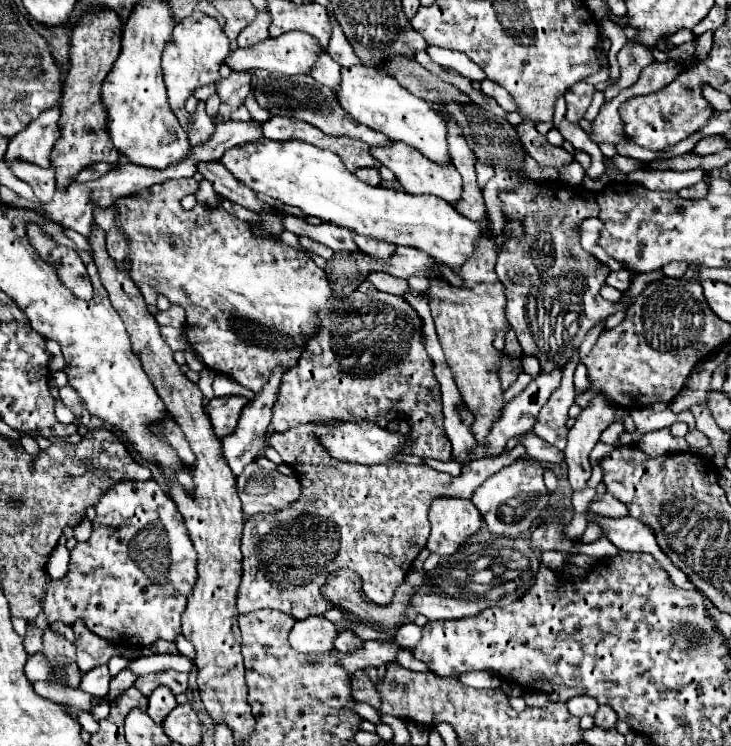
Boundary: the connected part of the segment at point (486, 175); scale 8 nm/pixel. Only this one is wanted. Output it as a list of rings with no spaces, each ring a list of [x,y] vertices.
[[[478,160],[475,165],[475,171],[477,176],[477,182],[479,182],[479,186],[485,186],[487,184],[487,180],[490,180],[491,177],[494,176],[494,168],[491,164],[483,164],[487,162],[482,162]]]

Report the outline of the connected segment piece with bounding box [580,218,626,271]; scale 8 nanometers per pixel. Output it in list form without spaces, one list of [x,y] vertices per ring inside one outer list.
[[[587,218],[580,228],[580,243],[582,247],[593,254],[599,262],[609,266],[611,271],[626,268],[622,262],[611,258],[599,245],[597,245],[599,234],[604,224],[600,219]]]

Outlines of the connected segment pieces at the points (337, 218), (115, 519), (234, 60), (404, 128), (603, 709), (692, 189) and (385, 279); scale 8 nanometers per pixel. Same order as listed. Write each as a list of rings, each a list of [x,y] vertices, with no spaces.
[[[257,140],[249,142],[243,146],[235,146],[227,150],[221,158],[221,164],[243,184],[253,188],[255,192],[267,194],[287,206],[297,206],[305,216],[315,216],[321,222],[329,222],[335,226],[349,228],[357,234],[363,236],[373,236],[379,240],[387,240],[395,246],[411,246],[427,252],[435,260],[447,264],[449,268],[461,268],[465,260],[473,254],[475,242],[481,236],[481,226],[463,214],[459,214],[451,204],[437,196],[429,194],[409,194],[403,190],[393,190],[385,186],[369,186],[361,182],[353,172],[345,168],[341,158],[331,152],[331,150],[321,150],[313,144],[301,142],[301,140],[287,140],[287,142],[277,142],[277,140]]]
[[[123,480],[123,484],[115,484],[115,488],[99,500],[91,538],[71,550],[69,574],[49,582],[43,596],[43,612],[51,624],[63,622],[73,626],[81,620],[91,632],[119,646],[129,644],[141,648],[141,644],[149,646],[157,638],[171,642],[181,634],[181,616],[187,608],[187,596],[191,594],[195,580],[195,548],[171,496],[163,492],[155,480]]]
[[[287,32],[277,38],[267,38],[261,44],[255,44],[251,48],[237,48],[235,52],[227,54],[227,60],[223,60],[223,64],[227,64],[233,72],[263,68],[269,72],[281,72],[281,74],[293,76],[293,74],[309,74],[319,52],[323,50],[313,36],[307,36],[303,32]]]
[[[371,66],[343,68],[341,84],[335,92],[335,102],[357,122],[385,134],[391,140],[403,140],[405,144],[421,150],[427,158],[445,164],[449,162],[447,152],[447,126],[445,120],[421,98],[403,88],[393,76]]]
[[[599,706],[597,714],[595,714],[595,726],[601,726],[601,728],[617,726],[615,712],[611,712],[611,708],[607,708],[607,706]]]
[[[701,180],[701,182],[697,182],[697,184],[689,186],[689,188],[681,188],[681,190],[679,190],[679,196],[689,198],[689,200],[703,198],[703,196],[707,196],[707,184]]]
[[[371,274],[371,276],[369,276],[369,282],[373,282],[373,286],[375,286],[377,290],[381,290],[381,292],[391,292],[391,294],[401,296],[403,292],[409,290],[409,292],[415,292],[417,296],[423,296],[423,292],[409,288],[407,280],[399,280],[399,278],[395,278],[395,276],[391,276],[391,274]]]

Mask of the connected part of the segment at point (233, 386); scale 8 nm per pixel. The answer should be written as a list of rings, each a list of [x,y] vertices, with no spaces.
[[[215,376],[215,380],[213,380],[213,392],[215,392],[215,396],[243,394],[243,396],[247,396],[249,400],[253,400],[253,396],[255,396],[251,390],[243,388],[243,386],[241,386],[241,384],[237,384],[235,380],[231,380],[229,376]]]

